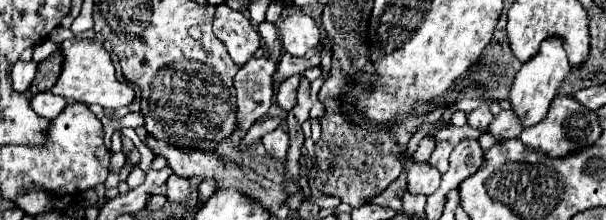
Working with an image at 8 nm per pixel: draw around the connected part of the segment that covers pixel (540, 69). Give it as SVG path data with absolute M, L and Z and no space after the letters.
M549 38L547 42L543 42L541 52L521 66L521 70L513 78L513 84L509 90L509 104L511 104L511 110L517 114L517 118L521 120L523 128L533 126L545 118L549 104L557 94L559 84L565 80L565 76L569 72L571 72L571 66L567 62L565 50L557 38Z

